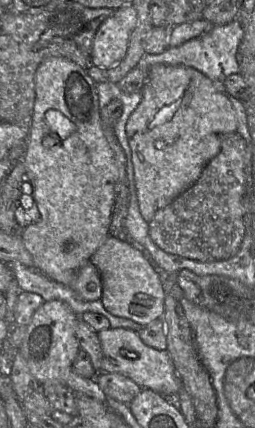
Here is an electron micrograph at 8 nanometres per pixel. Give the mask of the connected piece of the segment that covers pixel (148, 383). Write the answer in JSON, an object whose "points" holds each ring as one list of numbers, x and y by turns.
{"points":[[111,327,97,334,103,352,100,372,120,373,132,379,141,388,151,389,166,398,175,398,183,388,167,350,157,350,147,346,137,332,127,328]]}

